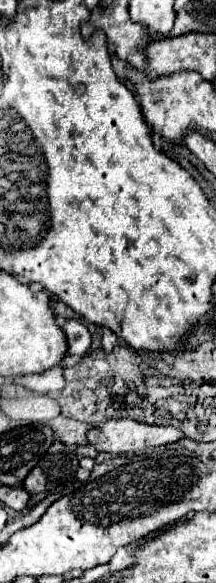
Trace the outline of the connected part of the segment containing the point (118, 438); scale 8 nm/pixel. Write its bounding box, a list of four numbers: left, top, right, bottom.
[87,418,183,454]

